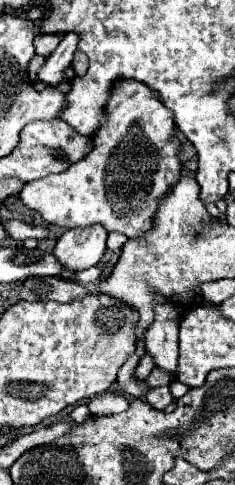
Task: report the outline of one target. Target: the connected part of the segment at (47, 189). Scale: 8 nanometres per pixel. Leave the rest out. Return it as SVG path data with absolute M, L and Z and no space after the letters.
M132 79L114 81L104 111L106 119L100 125L98 133L94 133L92 151L78 163L72 163L64 173L48 175L44 179L26 183L24 189L20 191L20 199L26 207L38 211L50 225L72 229L98 223L108 233L116 231L124 233L128 239L140 239L152 229L154 213L160 201L180 179L182 145L174 135L174 113L168 107L164 107L162 99L152 89L148 89L148 85Z

